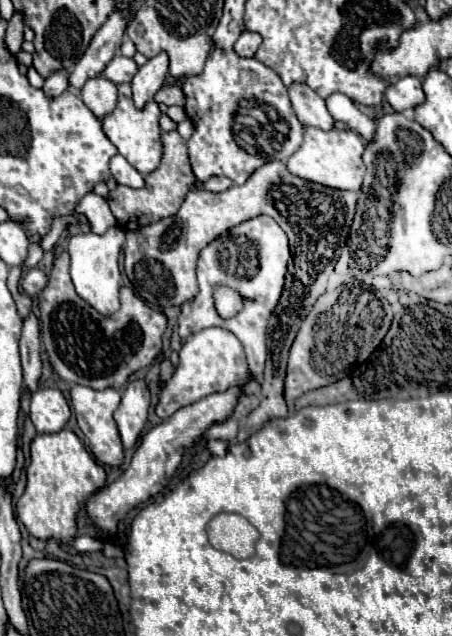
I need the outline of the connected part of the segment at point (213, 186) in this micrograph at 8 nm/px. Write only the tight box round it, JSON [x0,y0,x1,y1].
[205,177,233,193]

